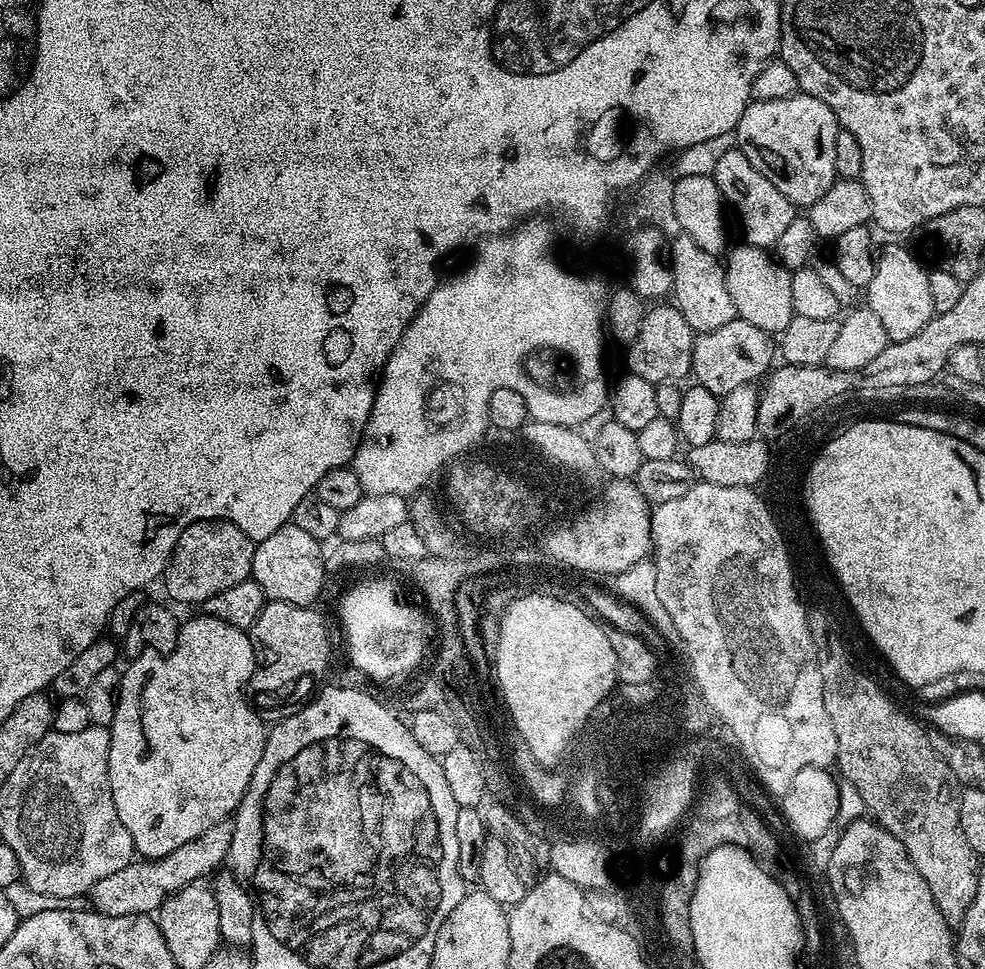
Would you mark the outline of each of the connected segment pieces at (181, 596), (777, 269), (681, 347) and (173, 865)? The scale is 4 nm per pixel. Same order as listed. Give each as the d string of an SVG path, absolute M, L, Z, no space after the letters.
M199 520L186 526L162 577L167 599L180 604L207 605L214 594L222 594L222 590L230 590L230 586L238 586L238 582L251 577L255 549L253 540L231 520Z
M733 247L727 253L728 260L726 259L724 264L726 286L730 298L734 298L736 315L739 319L750 322L750 326L758 326L758 330L763 332L782 333L786 330L786 326L790 326L794 315L790 294L792 272L785 268L779 260L769 255L765 249L743 247L736 249Z
M660 302L656 309L645 311L640 333L627 345L628 368L631 375L646 378L646 382L654 385L680 382L692 370L692 327L682 318L682 314L671 303Z
M220 820L214 826L210 826L210 830L206 830L197 840L191 840L186 846L174 850L160 860L140 858L122 866L122 870L114 870L114 874L108 874L106 878L94 884L90 893L91 907L103 916L148 916L159 913L169 896L182 890L187 884L208 878L204 876L211 877L221 867L219 864L228 860L233 838L233 821Z

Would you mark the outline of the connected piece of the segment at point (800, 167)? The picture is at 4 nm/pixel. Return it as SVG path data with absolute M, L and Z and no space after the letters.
M797 90L784 98L749 102L735 126L734 136L741 140L737 141L748 157L767 170L774 186L786 194L792 205L811 206L838 178L834 164L835 140L841 132L826 102Z

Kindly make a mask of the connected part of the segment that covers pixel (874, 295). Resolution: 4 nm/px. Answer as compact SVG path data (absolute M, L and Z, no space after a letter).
M888 244L881 252L879 249L874 278L870 278L866 289L866 306L878 314L882 330L886 330L889 341L914 338L918 330L931 322L934 313L928 273L929 269L923 268L900 244Z

